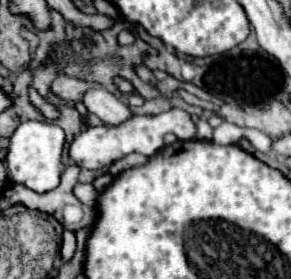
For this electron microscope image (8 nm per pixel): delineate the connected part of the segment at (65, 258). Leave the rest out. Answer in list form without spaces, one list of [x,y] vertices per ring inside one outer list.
[[[65,231],[63,235],[63,243],[61,243],[61,261],[69,263],[75,255],[75,233]]]

